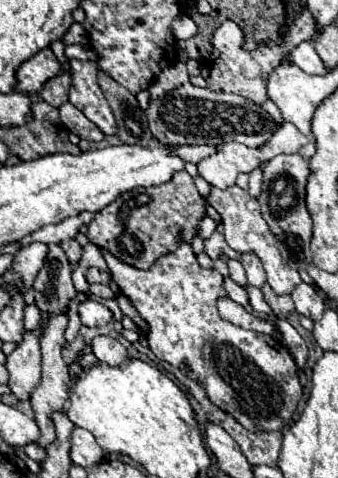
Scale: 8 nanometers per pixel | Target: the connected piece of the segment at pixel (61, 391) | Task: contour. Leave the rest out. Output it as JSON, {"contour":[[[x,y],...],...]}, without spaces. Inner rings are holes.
{"contour":[[[62,311],[54,317],[50,317],[50,323],[46,323],[46,335],[42,335],[42,383],[32,391],[30,395],[30,405],[34,409],[36,415],[36,423],[40,427],[40,439],[38,443],[42,447],[48,447],[54,439],[56,439],[56,427],[52,423],[52,415],[56,411],[64,411],[64,405],[68,401],[68,383],[70,383],[70,375],[68,375],[68,365],[62,361],[62,347],[66,345],[64,339],[64,331],[68,327],[68,311]]]}

